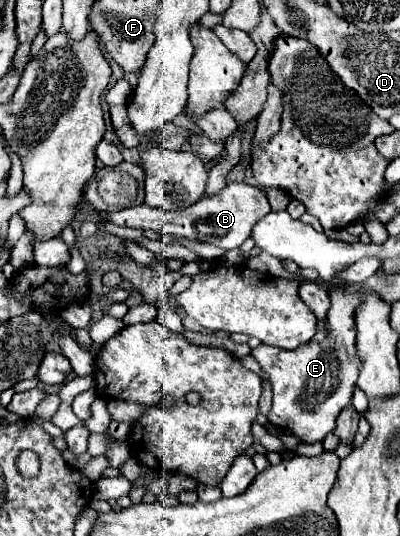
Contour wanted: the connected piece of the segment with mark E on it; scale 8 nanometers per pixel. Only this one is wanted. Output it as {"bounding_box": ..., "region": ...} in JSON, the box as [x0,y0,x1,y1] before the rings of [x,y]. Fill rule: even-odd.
{"bounding_box":[252,287,362,443],"region":[[[330,287],[330,311],[328,311],[328,335],[322,343],[304,343],[302,347],[294,351],[282,351],[280,347],[270,347],[270,345],[260,345],[252,351],[252,357],[260,363],[262,371],[268,375],[272,383],[272,393],[274,393],[274,403],[272,411],[268,411],[268,421],[284,431],[290,431],[304,443],[314,443],[322,441],[330,431],[336,427],[336,417],[344,407],[352,403],[352,395],[356,389],[356,379],[358,379],[358,367],[362,365],[356,353],[356,331],[354,331],[354,311],[362,299],[358,299],[358,291],[346,287],[346,291],[338,291],[338,287]]]}

